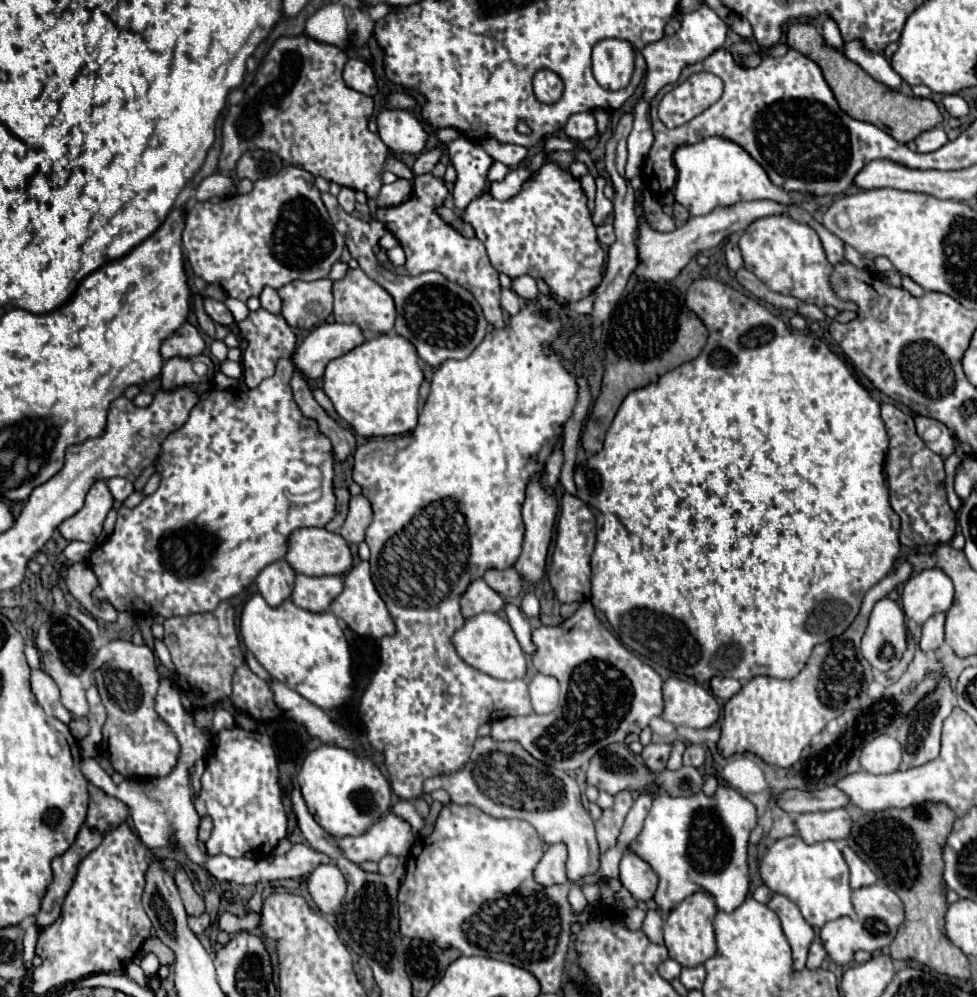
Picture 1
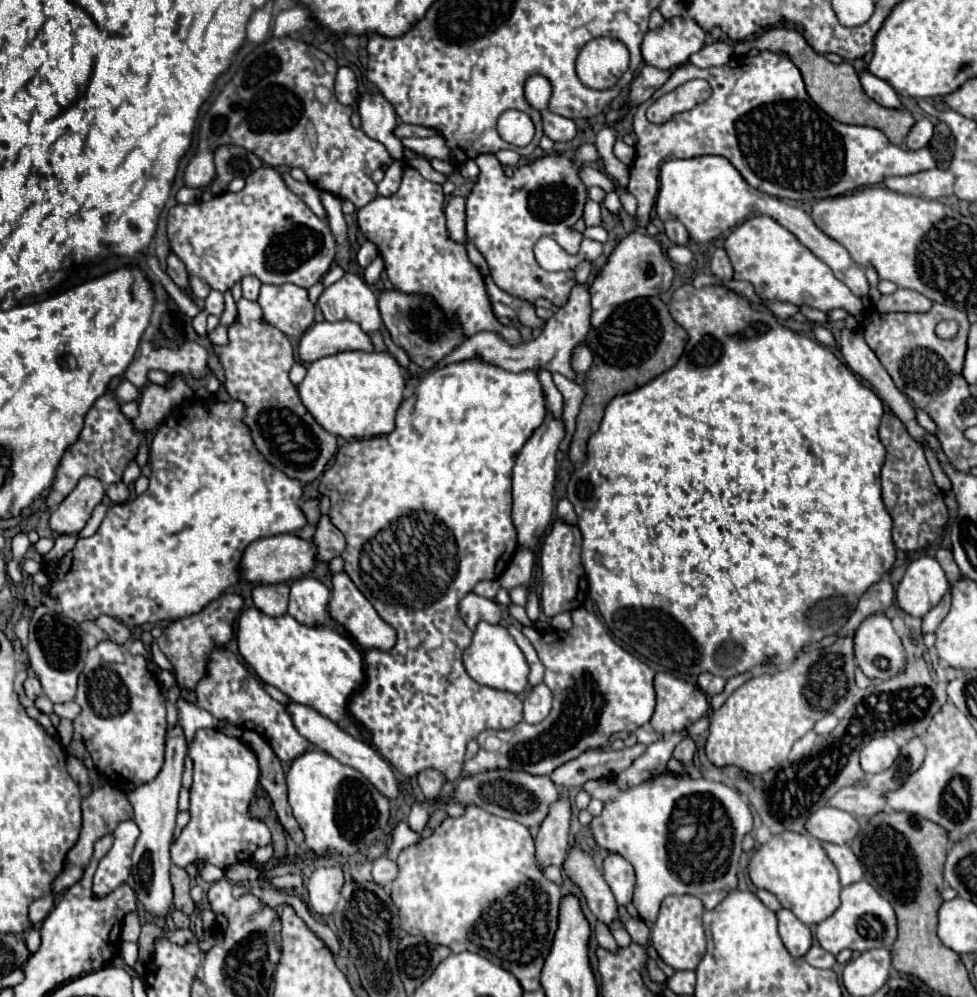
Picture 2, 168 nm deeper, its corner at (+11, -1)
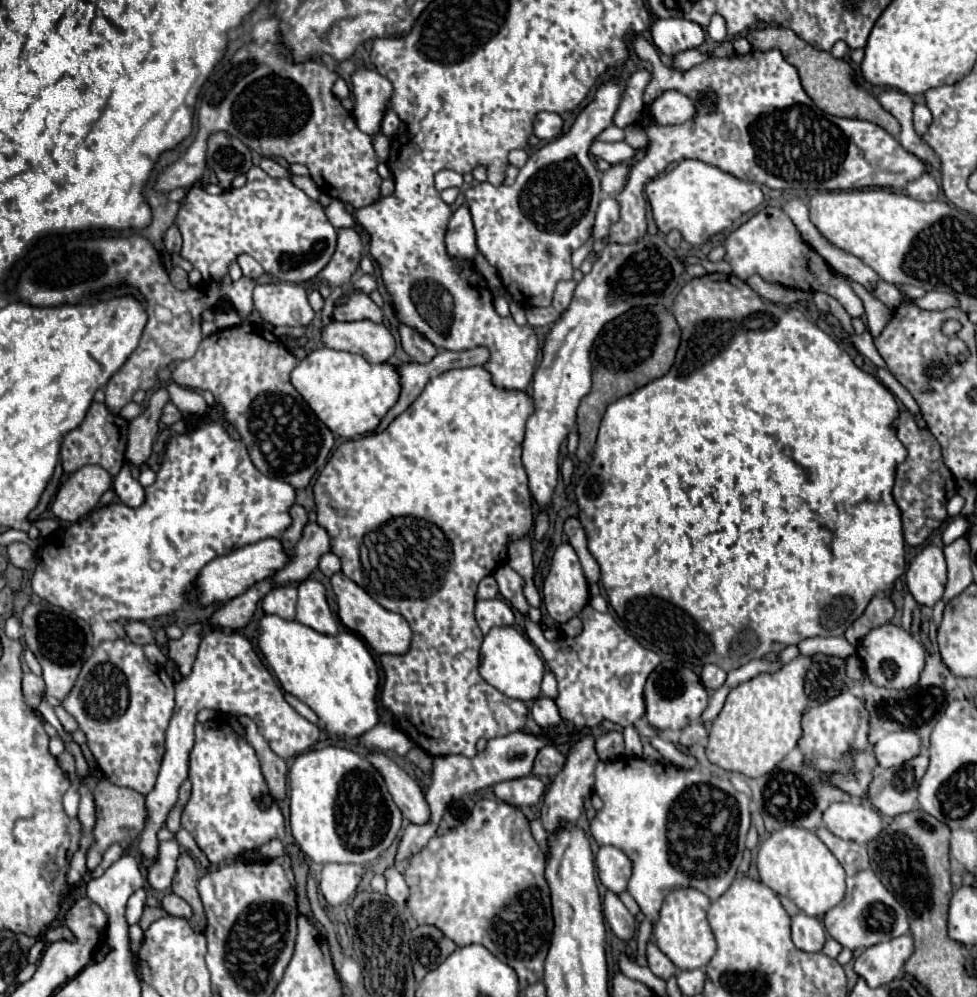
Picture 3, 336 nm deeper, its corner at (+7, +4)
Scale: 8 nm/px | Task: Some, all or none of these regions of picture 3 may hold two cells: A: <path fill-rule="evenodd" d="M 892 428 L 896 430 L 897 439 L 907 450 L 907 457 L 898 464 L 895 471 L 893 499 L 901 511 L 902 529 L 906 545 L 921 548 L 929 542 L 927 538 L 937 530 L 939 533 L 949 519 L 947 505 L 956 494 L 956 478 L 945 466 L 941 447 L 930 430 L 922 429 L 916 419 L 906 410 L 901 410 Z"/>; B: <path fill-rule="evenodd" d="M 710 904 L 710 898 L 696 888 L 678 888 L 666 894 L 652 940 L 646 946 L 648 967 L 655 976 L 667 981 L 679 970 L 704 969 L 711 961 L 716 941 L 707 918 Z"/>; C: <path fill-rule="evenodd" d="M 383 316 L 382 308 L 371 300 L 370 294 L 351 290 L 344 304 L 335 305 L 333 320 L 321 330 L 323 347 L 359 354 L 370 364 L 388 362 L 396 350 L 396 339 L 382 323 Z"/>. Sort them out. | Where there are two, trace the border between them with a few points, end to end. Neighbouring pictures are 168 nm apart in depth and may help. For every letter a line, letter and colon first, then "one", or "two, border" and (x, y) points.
A: one
B: two, border (652, 938), (658, 949), (678, 970)
C: two, border (333, 319), (340, 321), (370, 319), (376, 323), (381, 323)

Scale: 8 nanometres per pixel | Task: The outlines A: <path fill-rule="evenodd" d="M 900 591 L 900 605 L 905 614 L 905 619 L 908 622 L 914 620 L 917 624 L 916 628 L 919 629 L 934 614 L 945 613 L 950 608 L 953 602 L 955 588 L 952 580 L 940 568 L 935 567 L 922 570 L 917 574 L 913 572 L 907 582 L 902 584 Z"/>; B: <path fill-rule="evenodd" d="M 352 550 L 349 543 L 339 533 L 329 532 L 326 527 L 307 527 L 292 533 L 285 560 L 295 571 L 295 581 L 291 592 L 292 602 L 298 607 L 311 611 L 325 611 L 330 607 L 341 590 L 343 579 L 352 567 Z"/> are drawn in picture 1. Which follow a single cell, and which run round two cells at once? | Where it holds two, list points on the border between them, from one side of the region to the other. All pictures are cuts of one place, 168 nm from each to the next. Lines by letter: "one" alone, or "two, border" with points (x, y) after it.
A: one
B: two, border (295, 573), (301, 572), (307, 575), (336, 574), (343, 577)

